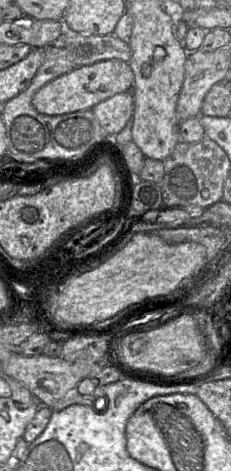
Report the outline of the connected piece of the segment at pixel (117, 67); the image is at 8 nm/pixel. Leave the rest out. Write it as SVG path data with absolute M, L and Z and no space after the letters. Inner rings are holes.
M119 59L103 60L91 65L76 67L47 83L34 94L32 105L37 112L49 116L91 110L116 94L131 91L133 82L134 73L129 63Z

